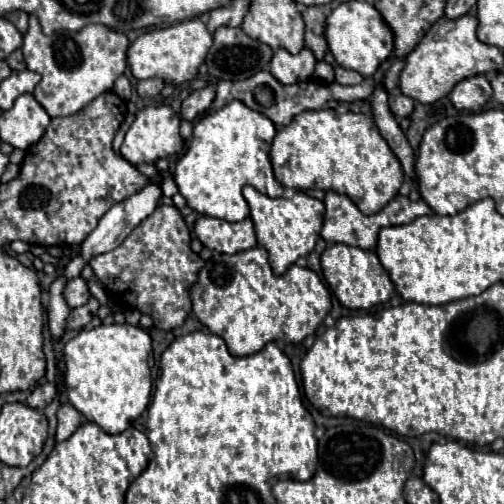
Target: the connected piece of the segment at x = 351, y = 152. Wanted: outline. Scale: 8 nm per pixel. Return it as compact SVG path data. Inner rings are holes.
M320 109L320 111L304 111L292 119L290 125L282 127L270 149L270 161L274 169L274 177L284 185L292 189L322 189L322 191L336 191L346 193L362 213L372 215L380 211L390 199L396 197L404 171L380 131L376 129L374 121L364 113L342 113L338 115L334 109Z

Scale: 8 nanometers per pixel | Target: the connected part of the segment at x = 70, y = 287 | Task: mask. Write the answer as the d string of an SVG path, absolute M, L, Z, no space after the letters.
M82 277L68 281L68 285L64 285L64 299L70 309L84 305L90 299L90 291L88 291L86 281Z

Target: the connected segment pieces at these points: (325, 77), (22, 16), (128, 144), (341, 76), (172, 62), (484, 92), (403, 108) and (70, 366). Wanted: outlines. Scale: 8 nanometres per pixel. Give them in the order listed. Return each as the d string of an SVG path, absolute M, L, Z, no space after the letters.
M324 60L317 61L315 65L314 77L324 83L330 84L335 80L334 68Z
M12 11L12 13L6 15L6 19L12 21L20 29L20 33L26 33L26 29L28 29L28 13L24 13L24 11Z
M160 105L160 107L144 107L142 111L136 113L136 119L126 131L120 151L126 161L134 165L142 165L142 163L156 163L158 159L170 157L182 151L182 147L184 141L180 137L180 115L174 113L170 105Z
M336 67L336 83L340 85L358 85L362 83L364 77L352 69L344 69L344 67Z
M186 19L164 29L142 33L134 43L130 43L126 55L128 55L128 65L132 69L132 75L136 79L160 77L164 81L172 81L178 85L182 81L192 79L198 73L198 67L204 61L210 45L212 45L212 35L208 33L204 21Z
M474 75L456 83L448 97L460 111L480 111L480 107L492 97L492 87L486 75Z
M396 93L396 95L390 95L390 109L394 115L398 117L410 117L412 111L414 111L414 99L402 95L402 93Z
M112 323L112 325L98 325L94 329L82 329L64 347L70 405L74 405L88 421L98 423L106 433L122 433L124 429L128 429L130 421L140 417L150 403L150 393L152 393L152 379L148 367L150 351L152 351L152 339L148 331L138 325Z

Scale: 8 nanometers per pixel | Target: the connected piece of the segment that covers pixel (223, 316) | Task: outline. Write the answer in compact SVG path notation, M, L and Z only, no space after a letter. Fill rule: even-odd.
M264 247L234 255L212 253L198 273L190 297L198 321L220 335L236 357L258 353L268 341L300 343L318 329L330 311L330 291L312 269L292 265L284 275L274 275Z

